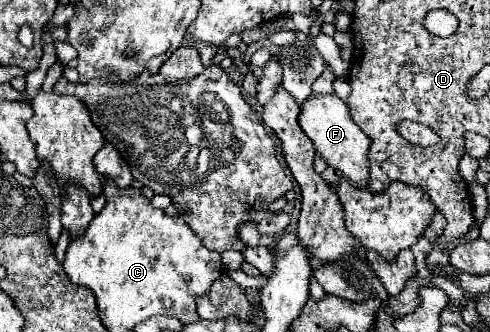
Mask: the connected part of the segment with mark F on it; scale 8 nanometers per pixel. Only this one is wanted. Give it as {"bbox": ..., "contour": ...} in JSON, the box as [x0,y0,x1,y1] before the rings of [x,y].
{"bbox":[298,92,370,188],"contour":[[[336,92],[308,96],[300,104],[298,124],[304,130],[304,134],[314,142],[316,154],[324,156],[332,168],[340,170],[354,184],[358,184],[360,188],[366,188],[366,184],[368,184],[368,148],[370,148],[370,140],[368,140],[368,136],[364,136],[364,132],[360,132],[360,126],[352,120],[350,108],[346,106],[344,100],[340,100],[340,96]]]}

